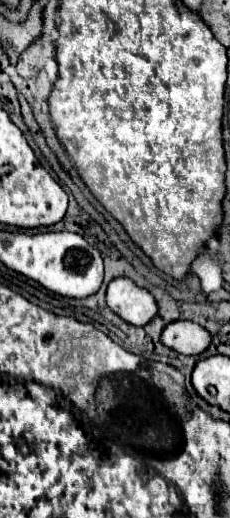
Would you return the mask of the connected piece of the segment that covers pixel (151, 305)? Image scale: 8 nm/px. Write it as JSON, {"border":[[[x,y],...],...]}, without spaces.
{"border":[[[119,276],[107,286],[107,306],[133,326],[145,326],[157,316],[157,302],[147,288],[137,286],[131,278]]]}

